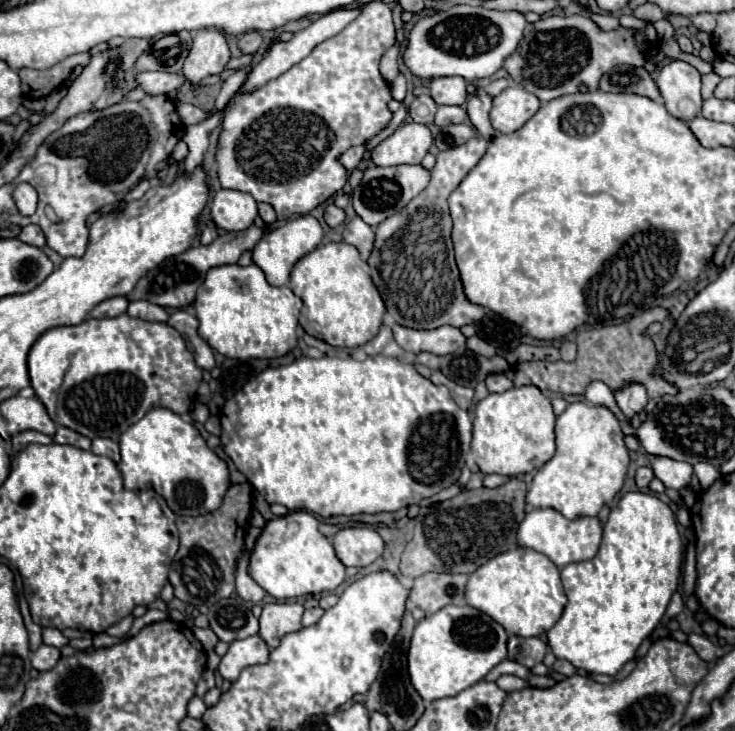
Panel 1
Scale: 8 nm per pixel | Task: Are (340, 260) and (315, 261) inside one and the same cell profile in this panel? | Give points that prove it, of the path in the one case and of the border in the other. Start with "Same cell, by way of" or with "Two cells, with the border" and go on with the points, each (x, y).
Same cell, by way of (327, 261)

